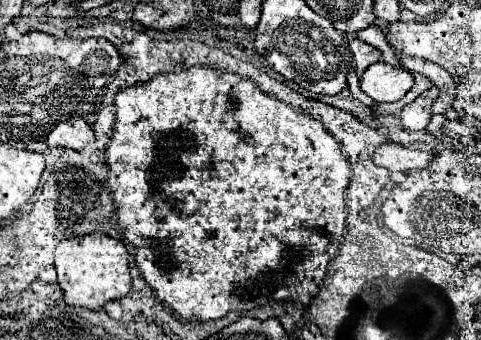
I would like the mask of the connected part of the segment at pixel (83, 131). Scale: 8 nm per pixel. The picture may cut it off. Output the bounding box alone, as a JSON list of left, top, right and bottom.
[44,116,94,150]

